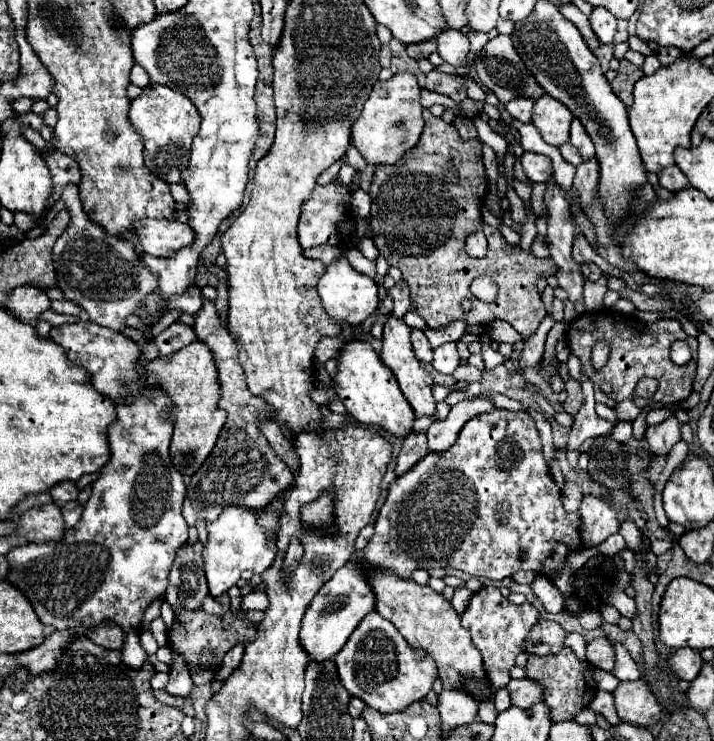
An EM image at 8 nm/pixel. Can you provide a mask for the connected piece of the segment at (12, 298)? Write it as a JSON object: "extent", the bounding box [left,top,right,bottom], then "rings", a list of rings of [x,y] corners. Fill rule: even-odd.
{"extent":[1,285,51,321],"rings":[[[25,285],[25,287],[13,289],[13,293],[9,295],[9,301],[5,301],[5,305],[1,307],[21,321],[33,321],[39,317],[39,313],[49,309],[49,305],[51,301],[43,289]]]}

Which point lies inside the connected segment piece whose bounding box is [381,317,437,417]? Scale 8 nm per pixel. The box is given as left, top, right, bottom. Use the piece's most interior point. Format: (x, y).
(416, 384)

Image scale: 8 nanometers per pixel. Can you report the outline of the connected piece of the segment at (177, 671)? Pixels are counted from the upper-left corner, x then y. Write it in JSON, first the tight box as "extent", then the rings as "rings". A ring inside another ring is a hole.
{"extent":[165,653,193,697],"rings":[[[173,653],[173,657],[175,657],[175,663],[169,671],[169,683],[165,685],[165,691],[173,697],[187,697],[191,693],[191,687],[193,687],[189,669],[179,653]]]}

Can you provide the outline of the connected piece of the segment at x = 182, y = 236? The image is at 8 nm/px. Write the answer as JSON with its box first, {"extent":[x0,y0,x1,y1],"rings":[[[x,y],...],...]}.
{"extent":[133,219,193,257],"rings":[[[141,219],[133,223],[133,231],[145,253],[153,257],[171,257],[179,249],[193,243],[193,229],[187,223],[167,219]]]}

